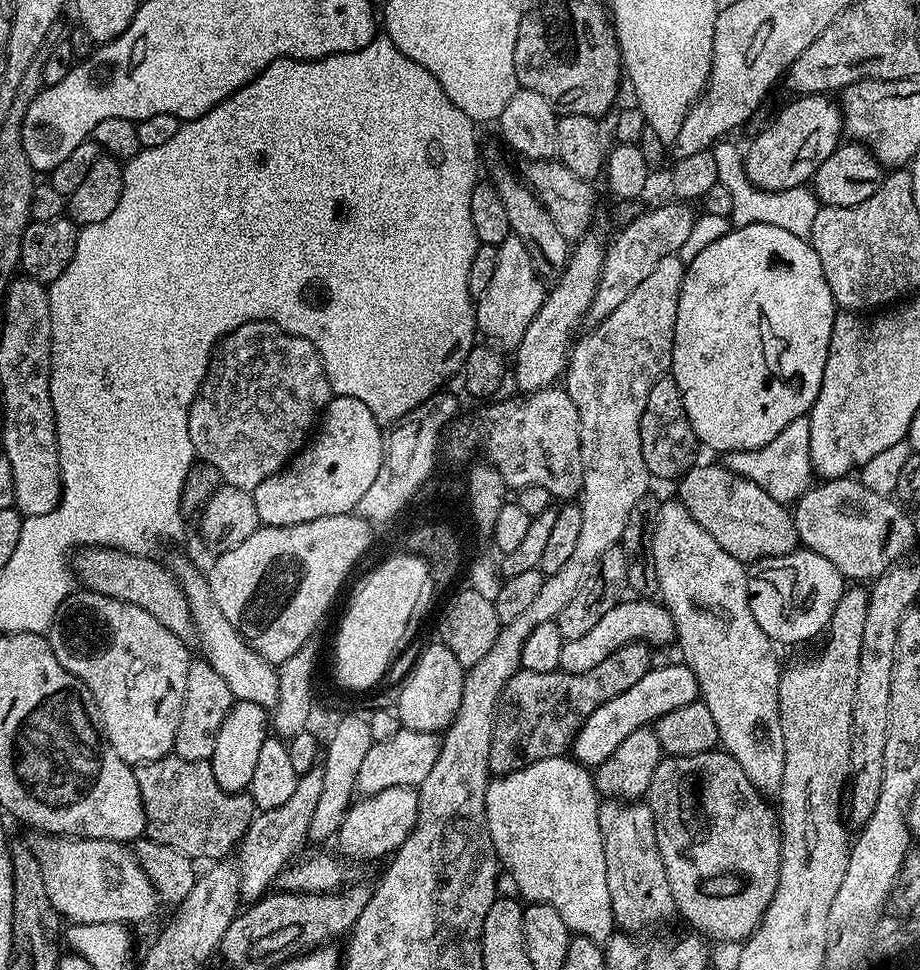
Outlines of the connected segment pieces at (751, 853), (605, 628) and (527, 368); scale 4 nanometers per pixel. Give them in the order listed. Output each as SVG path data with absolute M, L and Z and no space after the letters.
M723 750L690 754L689 756L665 755L654 770L654 778L650 778L646 803L654 818L658 850L662 854L662 862L666 866L666 878L670 882L670 894L675 911L680 911L684 915L685 922L693 924L697 928L693 929L705 937L713 936L716 940L737 940L737 942L747 940L753 930L760 925L760 920L770 906L770 902L774 898L774 890L780 882L780 830L778 816L773 805L772 808L768 805L771 803L751 784L749 778L746 778L746 773L738 762Z
M625 598L614 606L614 610L609 610L591 630L582 634L582 638L564 641L559 671L586 674L586 670L594 670L598 662L610 658L614 650L627 644L643 642L649 646L668 643L671 645L675 640L675 624L663 603L652 598Z
M596 230L585 232L584 237L575 241L574 251L569 255L568 264L545 295L541 309L523 334L519 345L514 349L516 356L516 384L521 393L538 392L553 387L556 380L565 375L574 347L574 341L581 331L580 323L591 313L592 303L598 290L598 282L604 265L606 240Z

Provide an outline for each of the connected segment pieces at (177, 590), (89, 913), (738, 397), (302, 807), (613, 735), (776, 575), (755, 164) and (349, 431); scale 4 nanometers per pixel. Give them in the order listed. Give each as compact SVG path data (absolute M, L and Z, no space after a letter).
M81 548L74 556L74 572L81 589L106 594L106 598L118 598L118 602L130 602L130 606L142 606L180 640L191 641L194 636L192 615L186 594L179 580L168 572L152 556L139 556L123 552L120 548Z
M33 835L30 847L42 870L46 898L65 921L74 924L114 922L125 926L140 924L156 912L156 887L140 869L135 855L118 840L81 840L75 836Z
M736 226L725 236L708 244L696 257L687 261L684 270L682 290L678 294L678 318L674 326L674 346L672 347L672 367L670 375L678 382L678 390L682 394L682 406L686 406L686 418L690 418L690 426L694 426L694 434L701 445L713 448L716 452L727 454L738 450L758 450L766 446L766 442L774 442L790 422L799 416L807 416L812 411L812 404L818 398L818 390L822 386L822 374L826 370L826 358L830 346L830 334L834 326L834 318L838 311L836 300L832 296L830 286L826 282L826 274L822 274L822 262L818 262L818 254L810 250L807 239L798 234L790 234L790 230L782 230L782 226Z
M323 767L312 768L297 779L294 794L290 794L287 802L282 802L282 806L274 810L266 810L252 817L252 824L238 845L241 901L255 902L263 897L271 889L268 887L277 883L280 871L288 867L293 857L301 851L300 843L308 840L310 818L321 797L322 780Z
M685 663L659 664L642 674L642 678L638 678L630 690L622 690L618 698L602 702L602 706L598 706L598 710L586 718L570 749L577 764L583 764L589 770L599 768L602 762L606 762L606 758L610 758L610 754L614 754L614 750L618 750L618 746L622 746L627 736L634 734L634 730L655 725L657 720L670 714L670 710L682 710L682 706L690 706L690 702L698 699L698 678Z
M797 550L771 556L747 565L750 609L762 630L777 645L800 644L812 640L832 623L832 615L842 598L846 581L822 554Z
M797 95L792 99L796 100L790 101L762 129L744 152L744 169L750 182L767 192L807 185L842 140L842 113L827 95Z
M333 395L324 407L322 419L311 439L280 471L266 478L266 482L262 482L251 493L254 506L258 506L261 525L294 526L302 522L314 522L314 518L351 513L357 507L362 494L377 477L378 466L382 463L383 438L382 425L374 418L370 406L358 402L358 398Z

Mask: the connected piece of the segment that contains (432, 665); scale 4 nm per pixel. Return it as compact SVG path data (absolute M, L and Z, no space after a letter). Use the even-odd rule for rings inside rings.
M439 642L420 648L415 664L399 685L400 697L396 700L394 712L399 723L414 731L443 733L454 722L458 714L458 706L462 706L462 686L465 669Z

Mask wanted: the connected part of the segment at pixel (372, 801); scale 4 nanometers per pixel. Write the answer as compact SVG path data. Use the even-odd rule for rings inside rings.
M392 786L390 789L379 790L378 793L365 795L348 809L340 831L334 837L335 843L340 843L339 855L344 858L353 856L356 860L376 860L384 855L387 857L395 853L402 842L406 842L406 838L410 838L419 816L420 794L415 787Z

